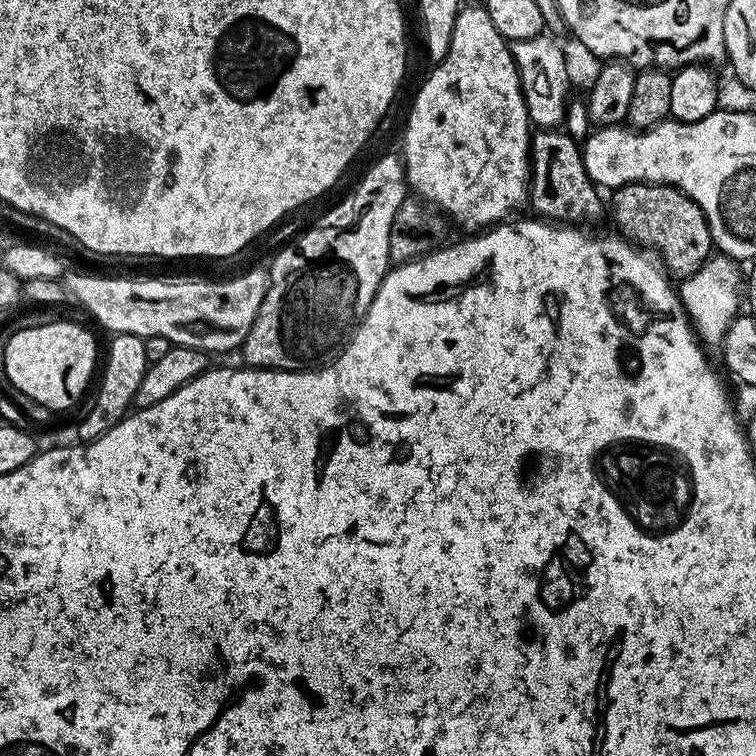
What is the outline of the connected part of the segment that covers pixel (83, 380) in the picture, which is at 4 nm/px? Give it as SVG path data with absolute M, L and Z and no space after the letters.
M60 320L57 324L36 324L33 328L20 328L16 333L13 334L12 337L8 340L8 345L4 348L4 372L8 375L8 380L13 385L11 386L15 391L21 392L22 394L26 394L26 398L30 398L34 402L38 402L47 410L49 413L51 412L64 412L67 408L72 408L76 403L79 402L80 399L84 396L84 391L88 388L88 383L93 383L94 373L98 368L98 356L96 360L96 340L91 336L90 333L87 332L86 329L83 328L80 324L67 324L66 321Z

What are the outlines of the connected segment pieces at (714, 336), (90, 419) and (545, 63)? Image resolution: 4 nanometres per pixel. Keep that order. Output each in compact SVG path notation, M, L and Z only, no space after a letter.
M723 254L713 255L693 276L681 279L678 284L678 302L683 306L687 319L694 329L695 335L705 345L719 345L728 332L729 326L738 315L738 309L742 304L742 272L739 272L737 265Z
M121 332L113 335L111 339L108 344L108 357L105 360L103 357L102 371L98 376L100 389L96 392L96 401L93 402L92 409L85 414L84 421L78 424L79 439L84 442L100 439L102 434L113 431L116 425L129 415L134 405L134 394L138 394L138 385L150 367L150 362L146 358L146 346L141 337Z
M541 34L534 38L511 41L510 47L514 58L514 66L518 70L518 78L522 86L529 121L540 130L559 129L565 123L565 116L570 103L570 95L568 96L568 60L564 57L564 52L560 49L559 42L551 40L548 34Z

